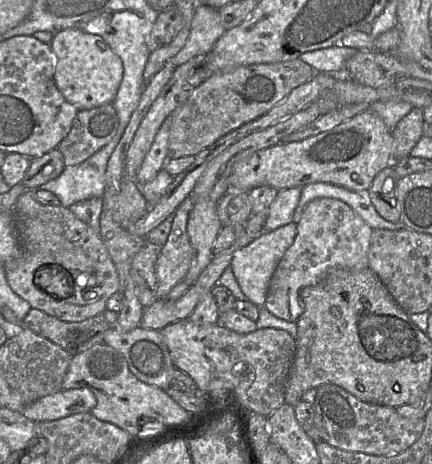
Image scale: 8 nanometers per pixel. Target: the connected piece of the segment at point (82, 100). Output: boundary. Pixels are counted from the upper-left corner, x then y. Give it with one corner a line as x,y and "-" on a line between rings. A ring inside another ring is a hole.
67,28
53,36
54,81
67,102
80,110
113,103
123,79
122,61
99,35

